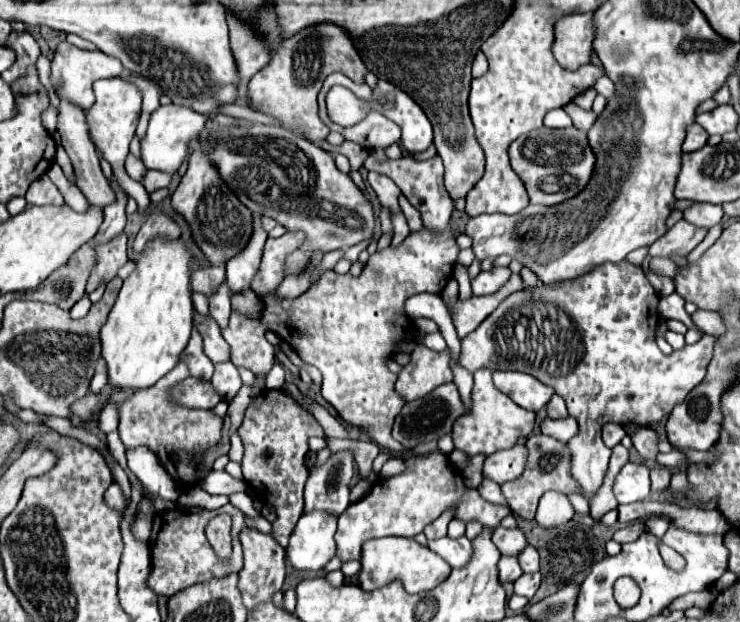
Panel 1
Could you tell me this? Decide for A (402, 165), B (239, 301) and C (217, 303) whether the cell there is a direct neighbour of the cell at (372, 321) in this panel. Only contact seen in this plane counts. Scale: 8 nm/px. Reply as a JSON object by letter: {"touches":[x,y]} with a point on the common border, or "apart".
{"A":{"touches":[433,232]},"B":{"touches":[261,310]},"C":{"touches":[228,321]}}

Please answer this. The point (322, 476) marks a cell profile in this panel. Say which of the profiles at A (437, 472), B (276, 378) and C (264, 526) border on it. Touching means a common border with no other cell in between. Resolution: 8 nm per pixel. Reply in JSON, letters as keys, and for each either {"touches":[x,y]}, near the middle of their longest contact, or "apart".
{"A":{"touches":[345,509]},"B":"apart","C":"apart"}

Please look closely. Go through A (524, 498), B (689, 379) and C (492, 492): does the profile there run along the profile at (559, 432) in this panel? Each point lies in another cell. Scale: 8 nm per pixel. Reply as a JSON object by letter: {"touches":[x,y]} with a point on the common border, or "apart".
{"A":{"touches":[553,437]},"B":{"touches":[576,424]},"C":"apart"}

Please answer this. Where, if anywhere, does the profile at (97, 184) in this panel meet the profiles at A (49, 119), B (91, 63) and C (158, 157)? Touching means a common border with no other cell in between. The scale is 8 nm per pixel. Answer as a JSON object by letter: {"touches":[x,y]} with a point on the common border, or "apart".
{"A":{"touches":[56,124]},"B":{"touches":[73,103]},"C":"apart"}

